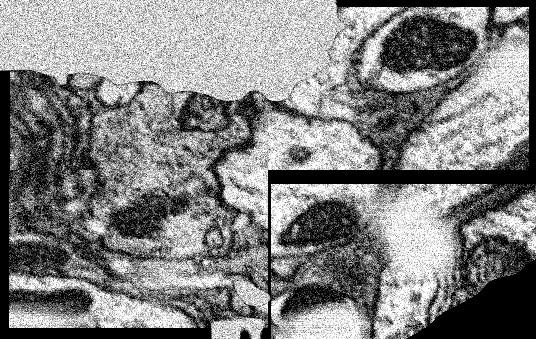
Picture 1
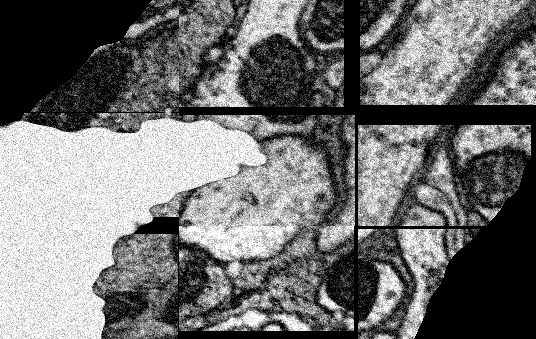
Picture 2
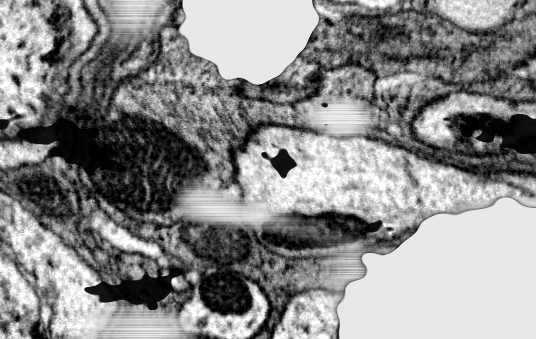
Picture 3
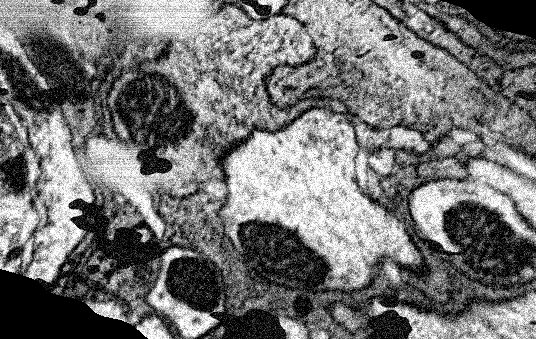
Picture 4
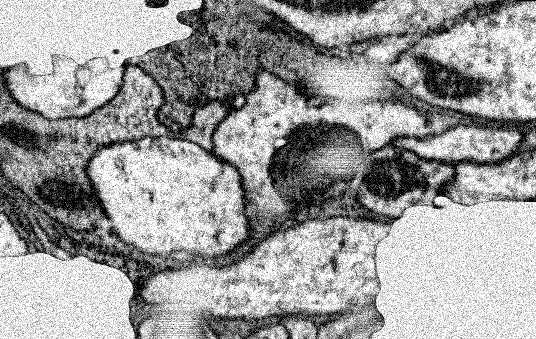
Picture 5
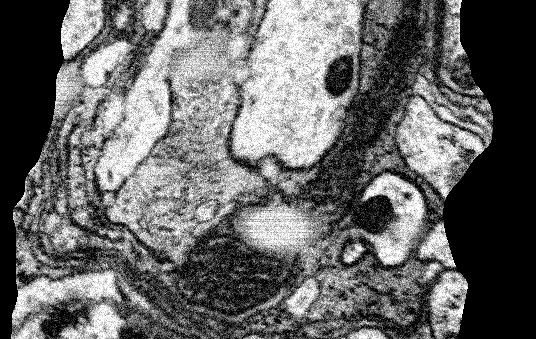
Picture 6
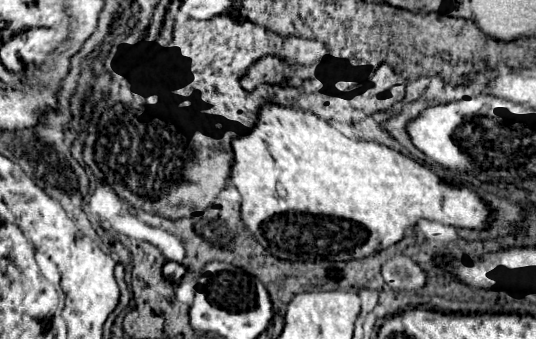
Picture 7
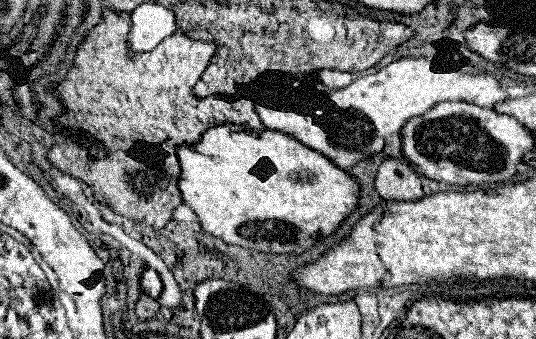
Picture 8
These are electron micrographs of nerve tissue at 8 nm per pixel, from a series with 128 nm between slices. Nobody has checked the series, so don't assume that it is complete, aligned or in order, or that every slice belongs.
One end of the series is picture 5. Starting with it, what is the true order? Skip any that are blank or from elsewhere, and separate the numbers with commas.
5, 2, 8, 1, 4, 7, 3, 6

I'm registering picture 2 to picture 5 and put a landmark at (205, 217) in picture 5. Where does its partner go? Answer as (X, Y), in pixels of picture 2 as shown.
(269, 208)

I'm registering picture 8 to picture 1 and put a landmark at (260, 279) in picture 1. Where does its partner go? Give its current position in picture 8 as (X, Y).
(193, 271)

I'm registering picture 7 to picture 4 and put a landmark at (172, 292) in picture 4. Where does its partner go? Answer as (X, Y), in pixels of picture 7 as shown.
(207, 309)

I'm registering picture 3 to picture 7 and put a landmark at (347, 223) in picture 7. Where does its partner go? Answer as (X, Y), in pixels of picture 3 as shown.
(327, 218)

